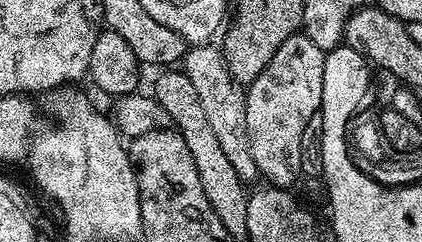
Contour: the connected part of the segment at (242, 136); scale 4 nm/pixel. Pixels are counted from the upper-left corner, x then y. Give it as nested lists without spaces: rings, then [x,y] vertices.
[[[215,43],[190,46],[187,54],[183,56],[181,68],[193,82],[193,88],[196,89],[204,107],[205,116],[209,118],[209,123],[221,142],[229,163],[233,163],[233,171],[237,171],[237,175],[244,179],[258,178],[259,169],[253,163],[253,151],[249,147],[247,94],[244,86],[233,79],[222,48]]]

